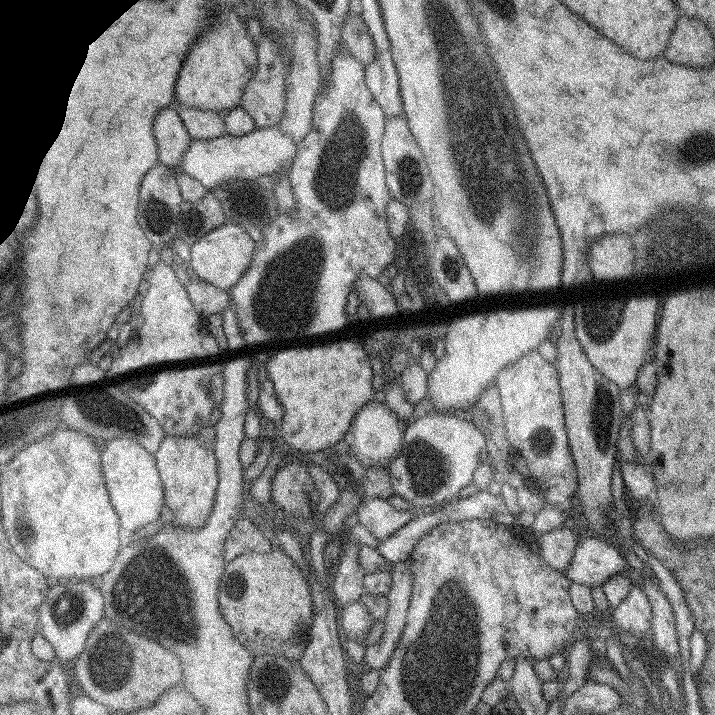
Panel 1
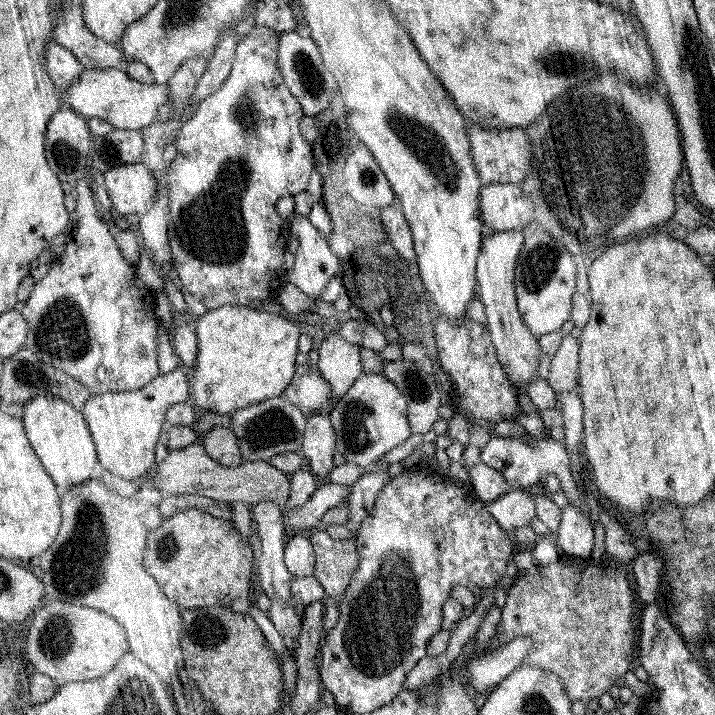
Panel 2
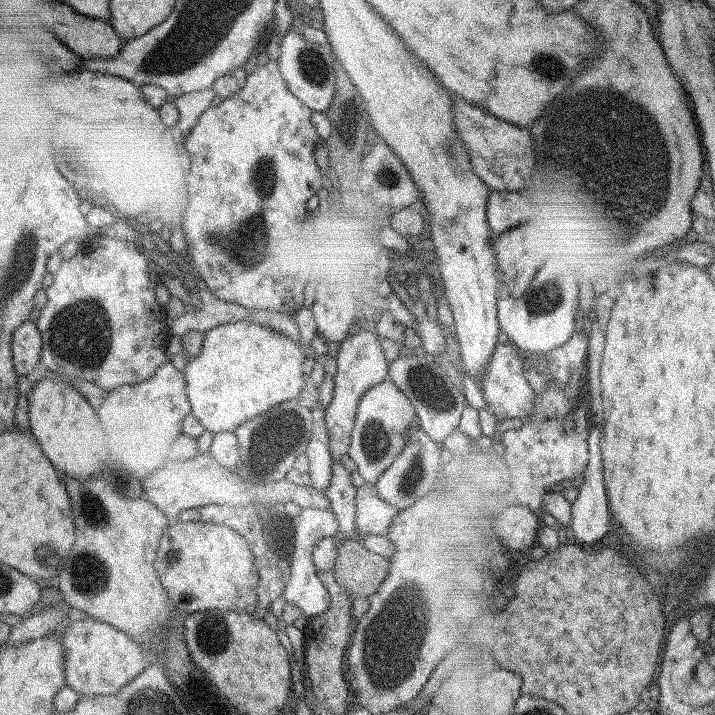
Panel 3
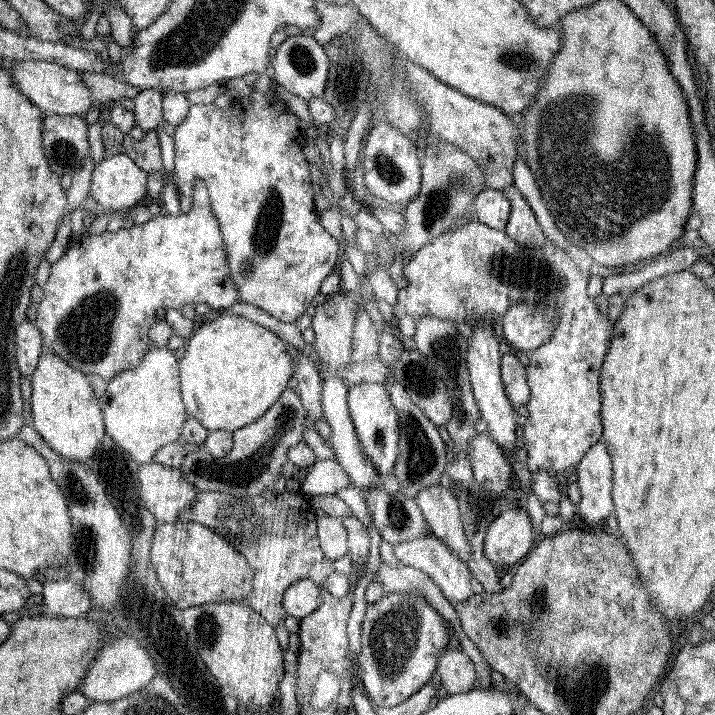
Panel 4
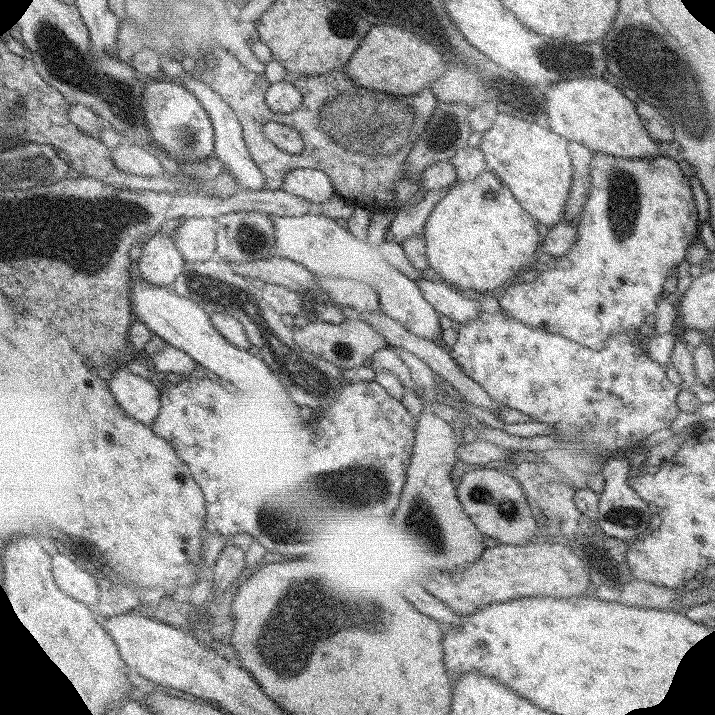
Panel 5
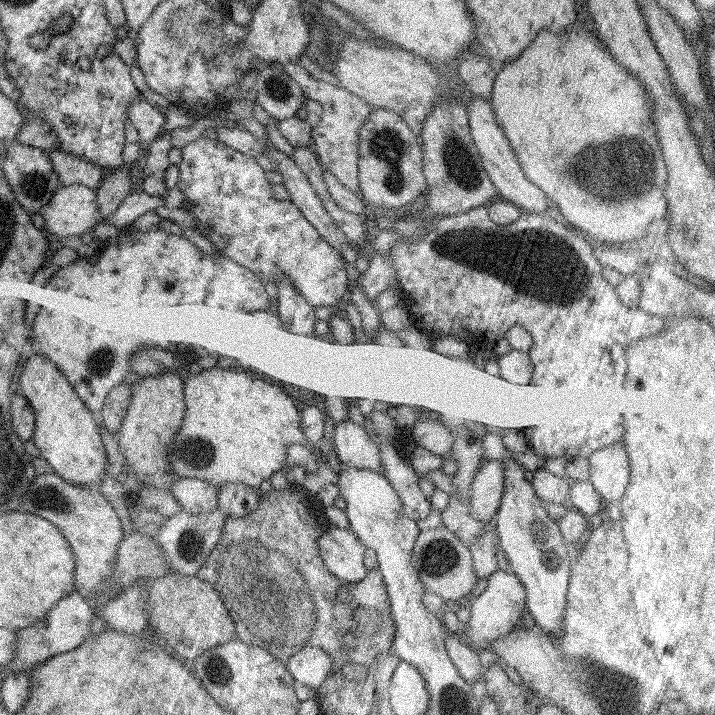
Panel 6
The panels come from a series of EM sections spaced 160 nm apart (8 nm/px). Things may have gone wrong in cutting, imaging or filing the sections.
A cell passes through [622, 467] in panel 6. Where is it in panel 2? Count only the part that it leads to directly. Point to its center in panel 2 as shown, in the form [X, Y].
[576, 533]

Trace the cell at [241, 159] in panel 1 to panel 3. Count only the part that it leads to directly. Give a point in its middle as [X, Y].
[96, 98]

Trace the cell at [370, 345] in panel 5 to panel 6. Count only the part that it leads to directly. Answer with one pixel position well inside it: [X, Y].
[429, 433]

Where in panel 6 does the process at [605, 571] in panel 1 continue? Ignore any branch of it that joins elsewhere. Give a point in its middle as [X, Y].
[501, 607]

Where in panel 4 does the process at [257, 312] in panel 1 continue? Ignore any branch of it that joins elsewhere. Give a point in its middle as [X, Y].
[250, 156]

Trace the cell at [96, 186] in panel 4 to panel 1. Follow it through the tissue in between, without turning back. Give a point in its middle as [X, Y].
[222, 258]

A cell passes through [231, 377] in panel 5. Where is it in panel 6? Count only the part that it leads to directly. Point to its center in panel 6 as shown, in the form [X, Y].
[529, 539]

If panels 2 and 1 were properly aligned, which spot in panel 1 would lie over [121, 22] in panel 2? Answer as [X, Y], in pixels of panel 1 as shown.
[216, 82]

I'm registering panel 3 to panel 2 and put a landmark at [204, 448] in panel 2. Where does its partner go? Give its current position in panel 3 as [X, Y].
[218, 457]

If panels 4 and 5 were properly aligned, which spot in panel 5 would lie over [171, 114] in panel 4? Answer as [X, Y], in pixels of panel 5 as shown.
[690, 396]

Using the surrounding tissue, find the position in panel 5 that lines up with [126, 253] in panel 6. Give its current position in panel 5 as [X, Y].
[659, 287]

